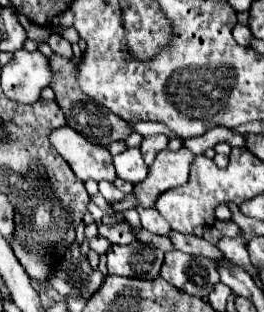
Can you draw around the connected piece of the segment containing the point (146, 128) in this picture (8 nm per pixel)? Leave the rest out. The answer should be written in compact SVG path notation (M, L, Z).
M135 123L135 125L131 125L131 127L133 127L133 131L135 131L135 133L139 133L139 135L165 133L169 139L173 139L173 133L169 133L169 129L167 129L167 127L163 127L163 125L159 125L159 123Z

